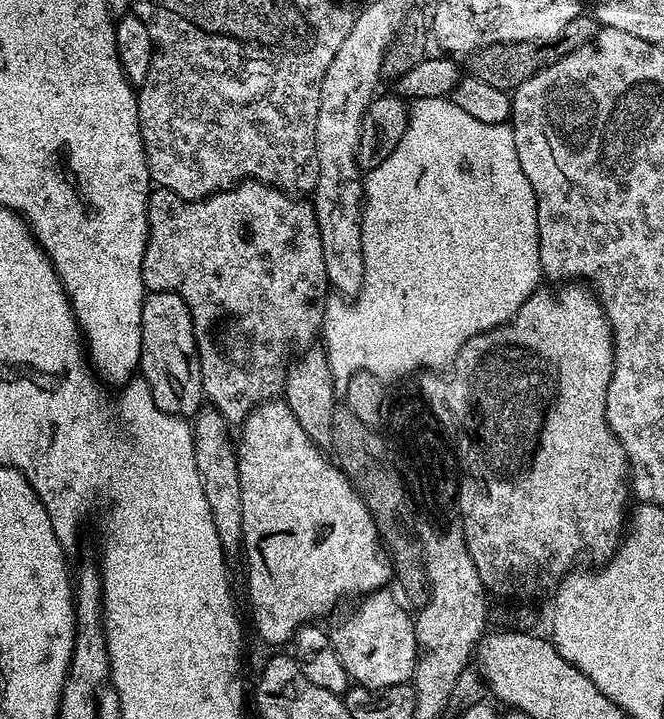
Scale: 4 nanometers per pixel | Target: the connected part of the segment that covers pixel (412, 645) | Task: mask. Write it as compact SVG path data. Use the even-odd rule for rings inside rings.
M388 590L370 592L359 601L352 616L330 628L330 646L346 666L349 681L362 688L407 684L415 674L416 640L413 617Z

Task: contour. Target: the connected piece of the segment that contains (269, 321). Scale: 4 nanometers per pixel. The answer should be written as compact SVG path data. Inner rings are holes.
M246 180L233 187L214 192L203 200L183 200L165 188L156 188L148 198L148 241L142 258L142 282L148 292L173 292L186 302L192 312L192 325L196 327L196 357L200 360L200 377L207 403L224 415L229 425L239 425L259 404L275 400L283 393L288 382L288 370L292 348L304 350L321 335L324 326L324 310L330 303L330 285L326 274L326 258L322 254L322 238L318 234L316 212L311 203L280 191L259 180Z

